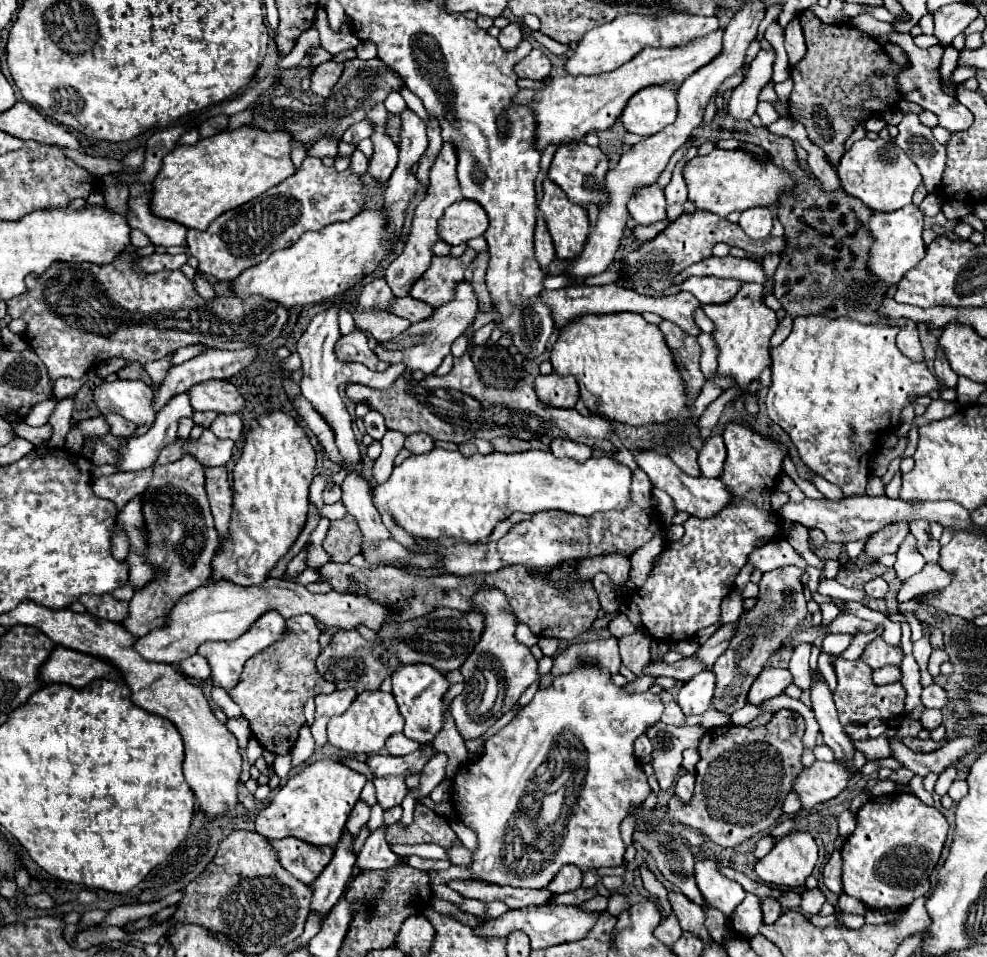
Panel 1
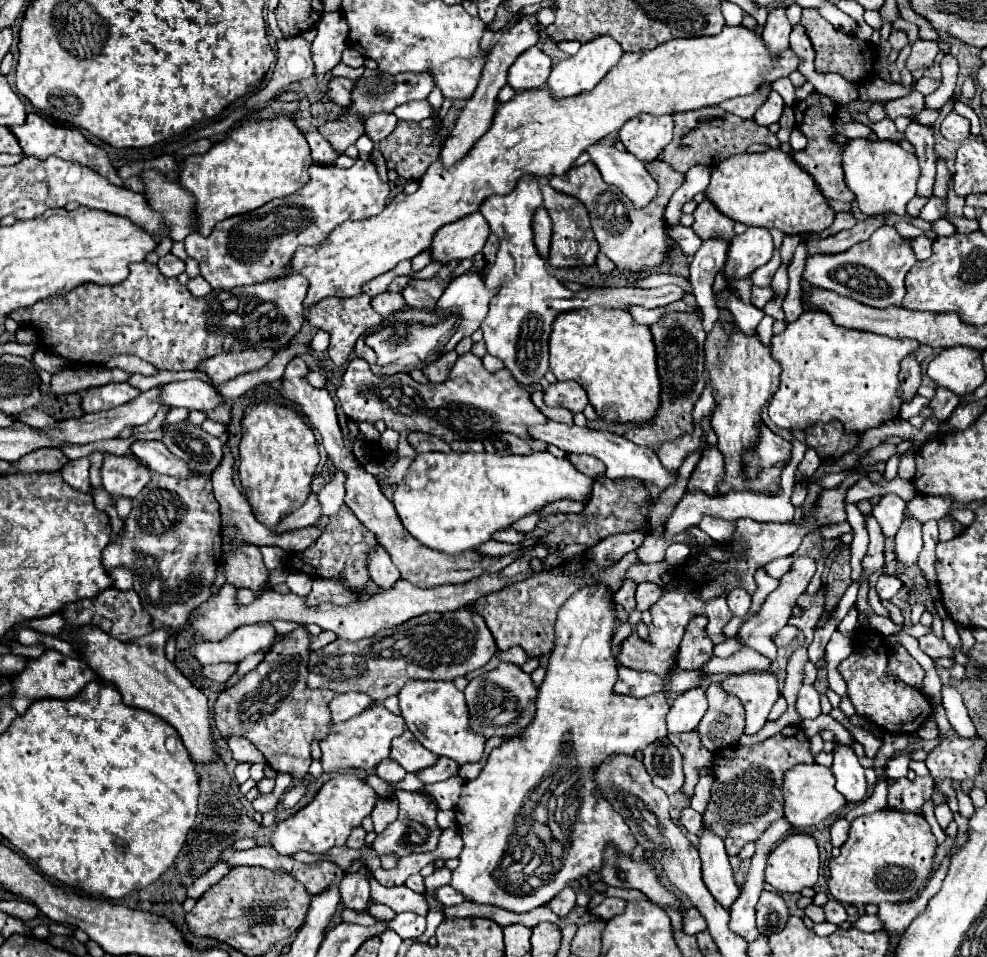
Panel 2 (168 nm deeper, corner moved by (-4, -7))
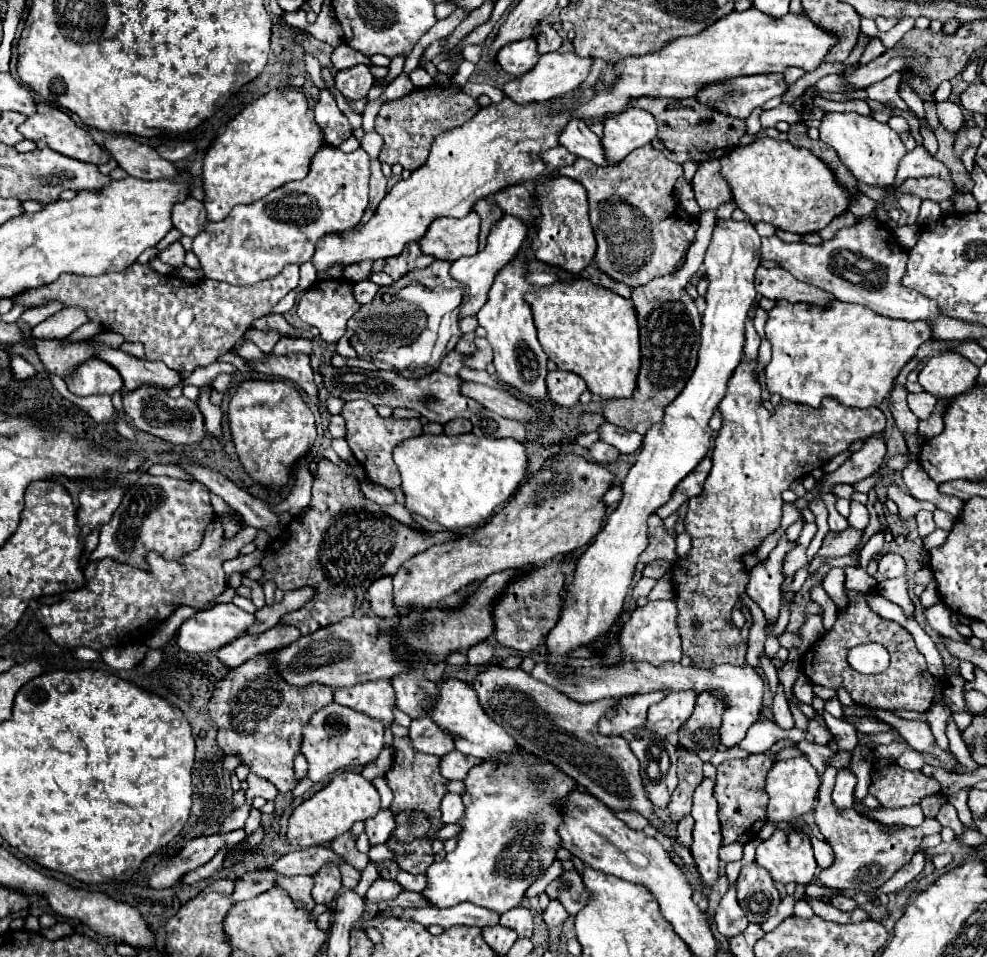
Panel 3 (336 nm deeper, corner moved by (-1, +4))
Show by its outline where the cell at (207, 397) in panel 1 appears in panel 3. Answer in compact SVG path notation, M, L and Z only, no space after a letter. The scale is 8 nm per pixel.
M96 345L94 355L116 367L116 371L122 375L124 391L132 391L142 385L158 385L164 389L182 385L180 373L168 369L162 361L136 359L130 353L124 353L122 349L112 349L108 345Z

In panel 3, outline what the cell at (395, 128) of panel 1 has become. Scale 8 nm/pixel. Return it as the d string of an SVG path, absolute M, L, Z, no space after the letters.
M432 83L424 89L414 89L412 93L388 101L376 115L376 131L384 137L384 147L380 153L380 163L400 163L408 171L416 171L426 163L432 139L444 129L454 129L470 121L480 111L474 97L466 95L462 87L454 83Z

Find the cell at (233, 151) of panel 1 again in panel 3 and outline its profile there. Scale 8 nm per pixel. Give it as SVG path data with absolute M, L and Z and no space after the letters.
M286 87L286 89L272 89L266 95L262 95L258 101L242 109L226 127L224 135L218 137L212 147L208 149L204 157L204 169L202 169L202 181L206 191L206 211L208 221L222 221L228 217L232 207L244 203L250 205L262 197L266 197L272 189L282 187L288 181L304 179L310 169L310 159L316 155L316 151L324 145L324 133L316 125L312 113L308 115L308 99L302 91Z

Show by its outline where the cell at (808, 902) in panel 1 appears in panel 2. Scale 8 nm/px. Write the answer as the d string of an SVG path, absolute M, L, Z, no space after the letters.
M829 900L829 902L823 906L823 910L825 910L825 920L827 920L827 922L843 924L843 922L847 920L847 912L845 912L843 904L837 902L837 900Z

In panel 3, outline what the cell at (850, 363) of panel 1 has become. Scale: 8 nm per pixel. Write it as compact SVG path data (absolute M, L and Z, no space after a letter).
M836 299L828 305L778 301L766 321L766 339L772 345L772 359L764 369L766 387L810 407L818 407L824 397L834 397L848 407L878 407L894 387L900 369L930 335L932 325L924 331L924 321L896 321Z

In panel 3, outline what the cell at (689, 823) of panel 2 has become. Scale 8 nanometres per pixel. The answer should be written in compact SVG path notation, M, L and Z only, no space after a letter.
M688 815L686 819L682 819L676 827L676 839L680 845L684 845L686 849L690 849L692 845L692 825L694 825L694 819Z

